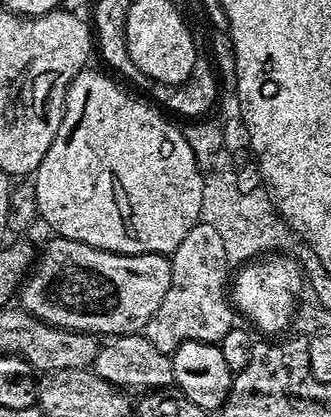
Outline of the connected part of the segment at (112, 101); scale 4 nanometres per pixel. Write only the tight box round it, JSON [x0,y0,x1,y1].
[32,70,203,254]

